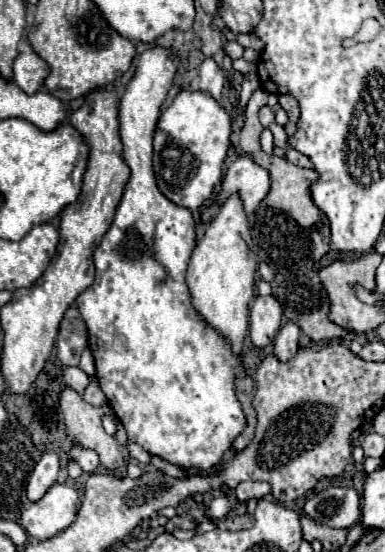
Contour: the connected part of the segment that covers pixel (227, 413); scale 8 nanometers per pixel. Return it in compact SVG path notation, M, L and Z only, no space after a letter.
M154 45L152 49L146 49L140 55L140 59L138 59L134 77L130 79L130 83L126 85L124 95L120 97L120 103L118 103L118 121L120 121L120 139L122 139L122 147L124 147L122 149L122 157L124 157L124 161L130 167L130 179L128 179L128 183L124 187L124 193L122 193L122 199L120 199L120 203L116 207L114 221L112 221L108 233L104 235L102 243L94 251L94 267L96 267L94 283L92 283L92 287L88 287L86 291L82 291L78 295L76 307L82 313L82 317L86 321L86 327L88 327L90 351L92 351L94 363L96 363L96 379L98 379L104 395L108 397L108 403L114 409L116 417L124 425L124 429L128 433L128 439L132 439L134 443L142 445L150 455L158 455L158 457L162 457L162 459L166 459L166 461L170 461L174 465L180 465L184 469L194 467L198 471L210 471L210 469L216 469L222 463L224 451L232 447L232 441L238 437L238 433L246 425L246 417L242 415L240 401L236 399L236 393L234 393L234 377L240 371L242 359L236 357L230 351L230 345L226 343L226 339L222 339L214 329L206 327L206 323L202 323L202 319L198 319L198 313L194 311L194 307L190 303L190 293L186 291L186 279L184 279L184 275L186 275L186 267L188 267L188 261L190 261L190 253L192 253L192 249L196 245L194 217L192 217L190 209L180 207L180 205L172 203L170 199L166 199L162 195L162 191L156 185L154 171L152 171L152 137L154 137L154 131L156 131L156 123L158 123L158 115L160 115L160 105L162 105L162 101L164 101L164 97L166 97L166 93L168 93L168 89L172 85L172 77L176 73L178 65L180 65L180 57L176 55L174 49L164 47L164 45Z

